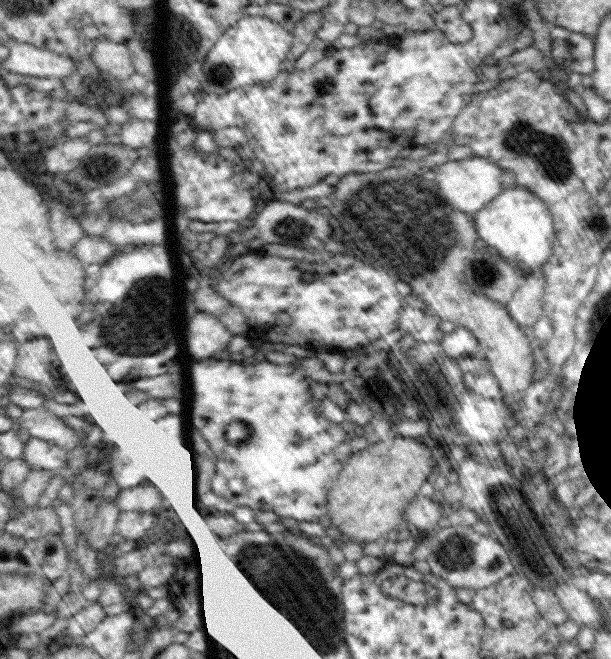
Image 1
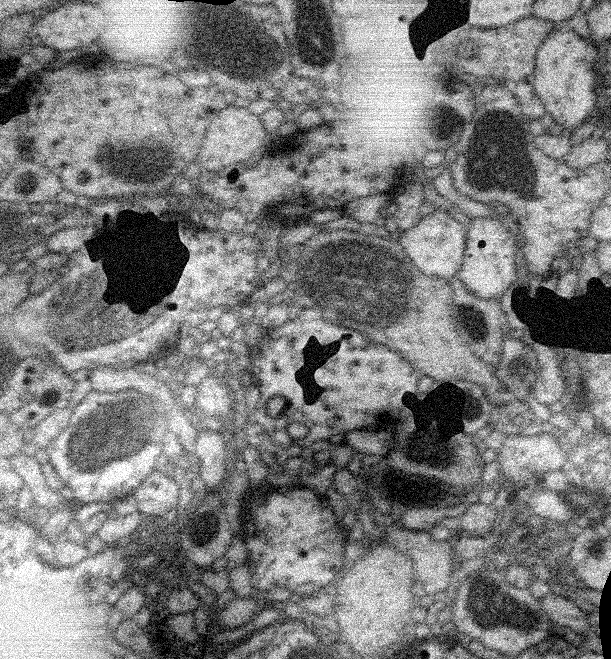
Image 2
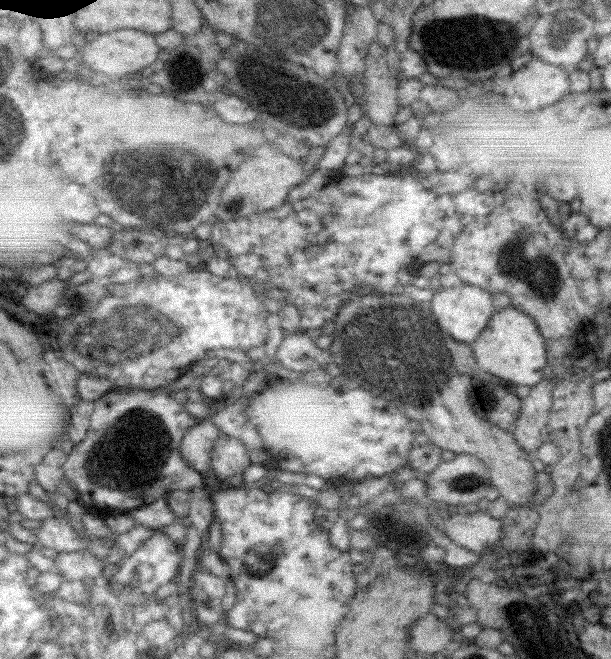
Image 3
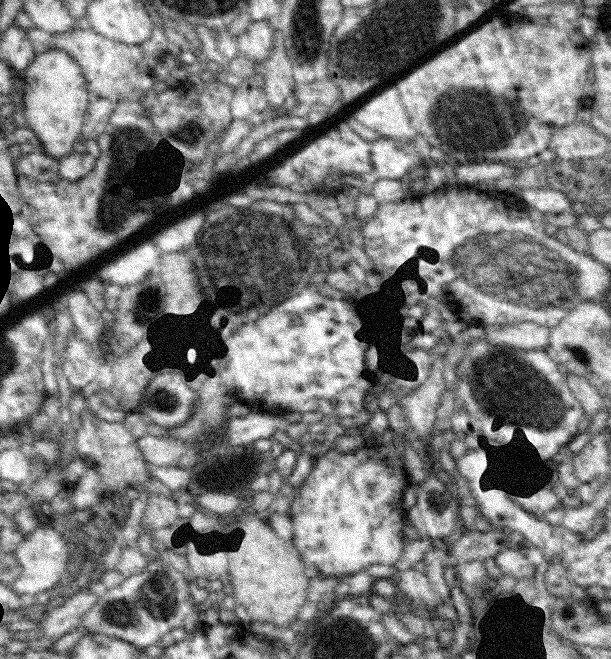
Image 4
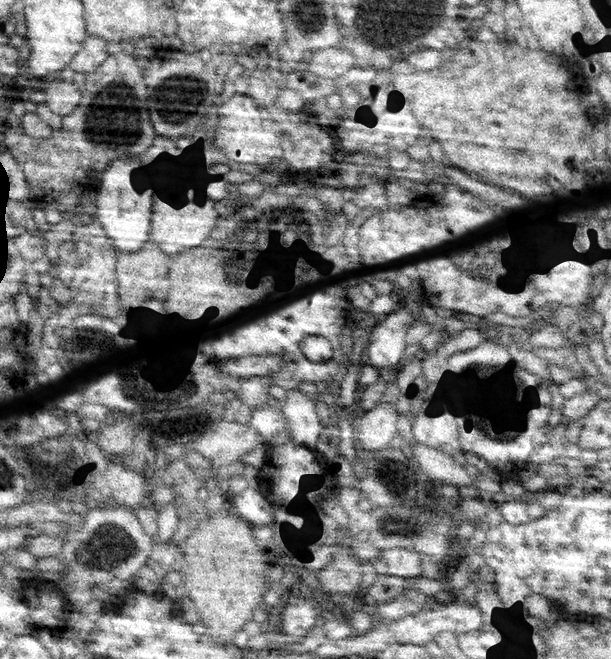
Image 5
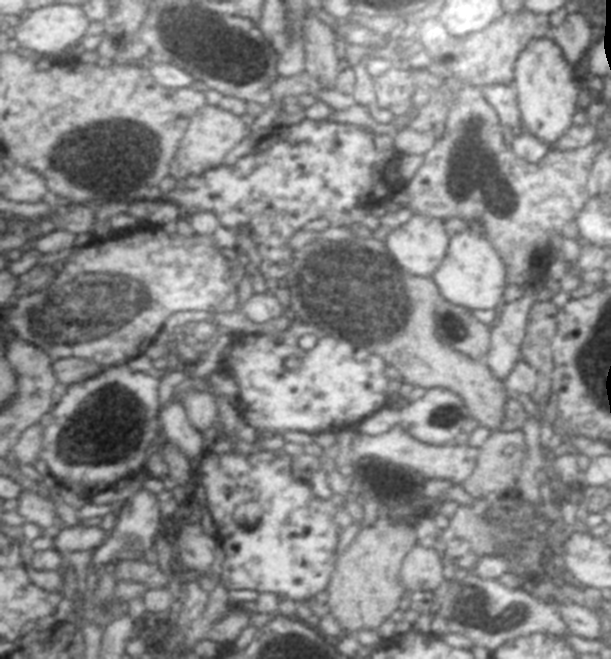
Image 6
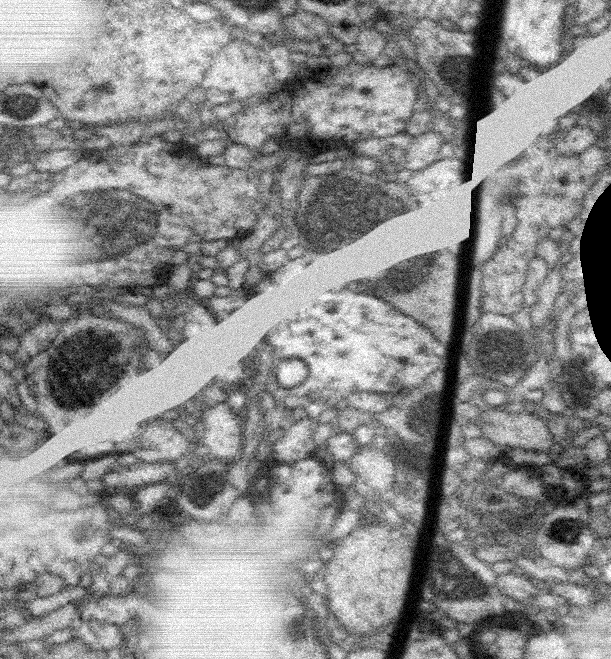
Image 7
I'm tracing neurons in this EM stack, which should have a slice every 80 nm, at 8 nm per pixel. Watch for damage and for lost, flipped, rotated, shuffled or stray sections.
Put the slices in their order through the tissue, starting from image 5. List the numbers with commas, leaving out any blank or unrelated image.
5, 7, 2, 4, 6, 3, 1

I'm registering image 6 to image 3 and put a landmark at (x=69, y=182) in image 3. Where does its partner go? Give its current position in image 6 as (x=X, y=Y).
(x=16, y=164)

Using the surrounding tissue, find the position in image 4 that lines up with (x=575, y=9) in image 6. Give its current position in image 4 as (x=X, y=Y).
(x=14, y=30)

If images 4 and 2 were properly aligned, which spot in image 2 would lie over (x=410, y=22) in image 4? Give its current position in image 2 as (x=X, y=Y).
(x=210, y=30)

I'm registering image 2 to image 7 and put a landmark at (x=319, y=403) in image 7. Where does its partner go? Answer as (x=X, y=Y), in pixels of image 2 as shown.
(x=308, y=437)

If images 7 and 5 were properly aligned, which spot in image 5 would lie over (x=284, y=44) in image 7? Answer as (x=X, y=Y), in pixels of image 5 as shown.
(x=343, y=85)

